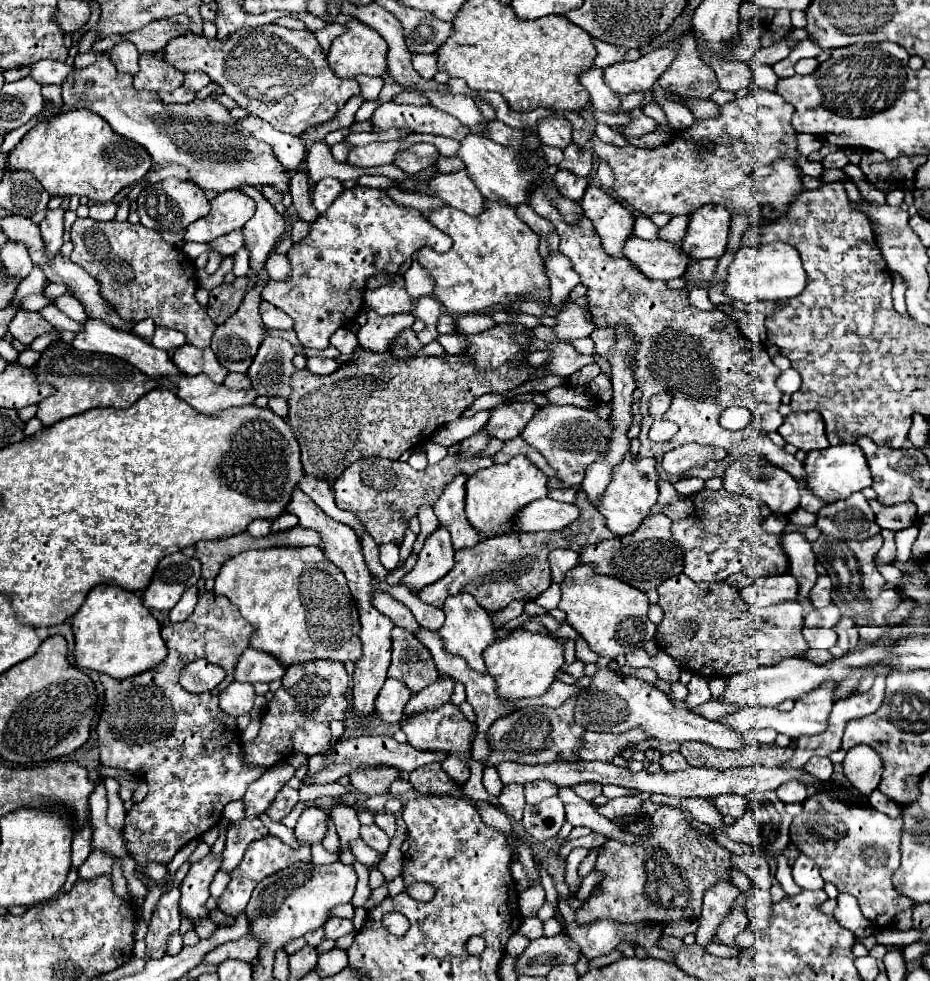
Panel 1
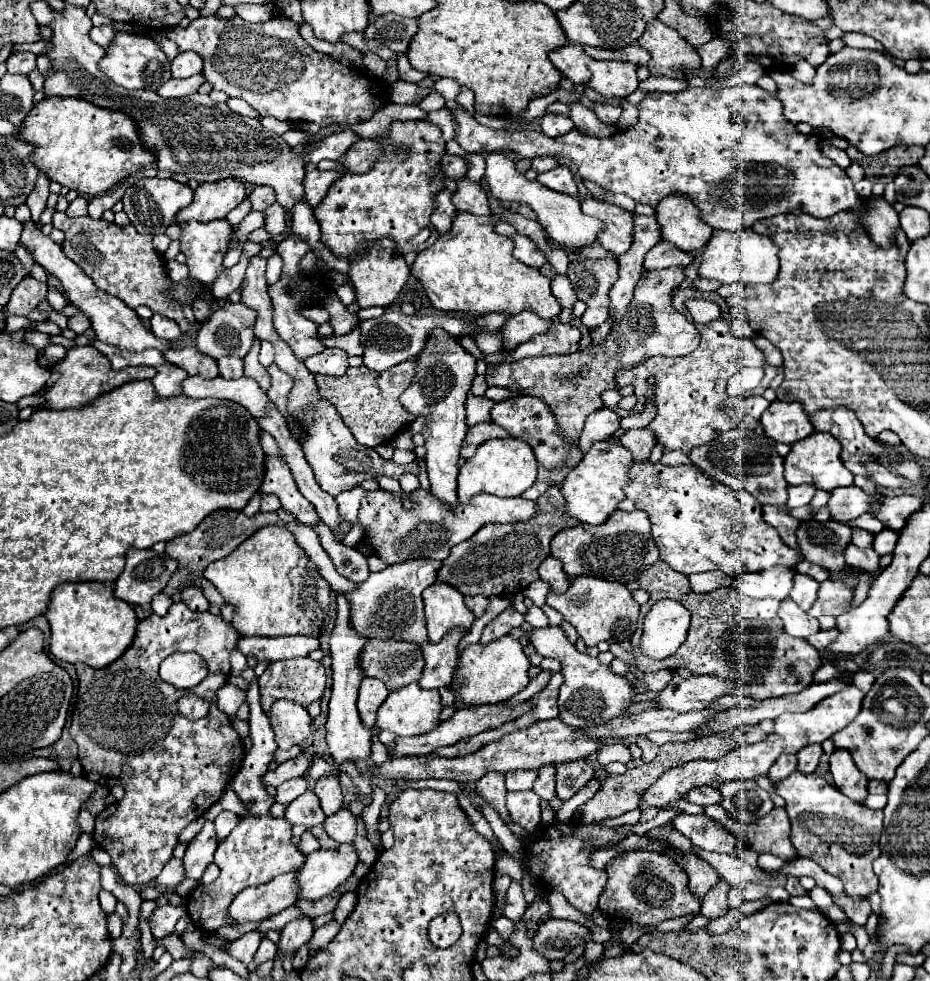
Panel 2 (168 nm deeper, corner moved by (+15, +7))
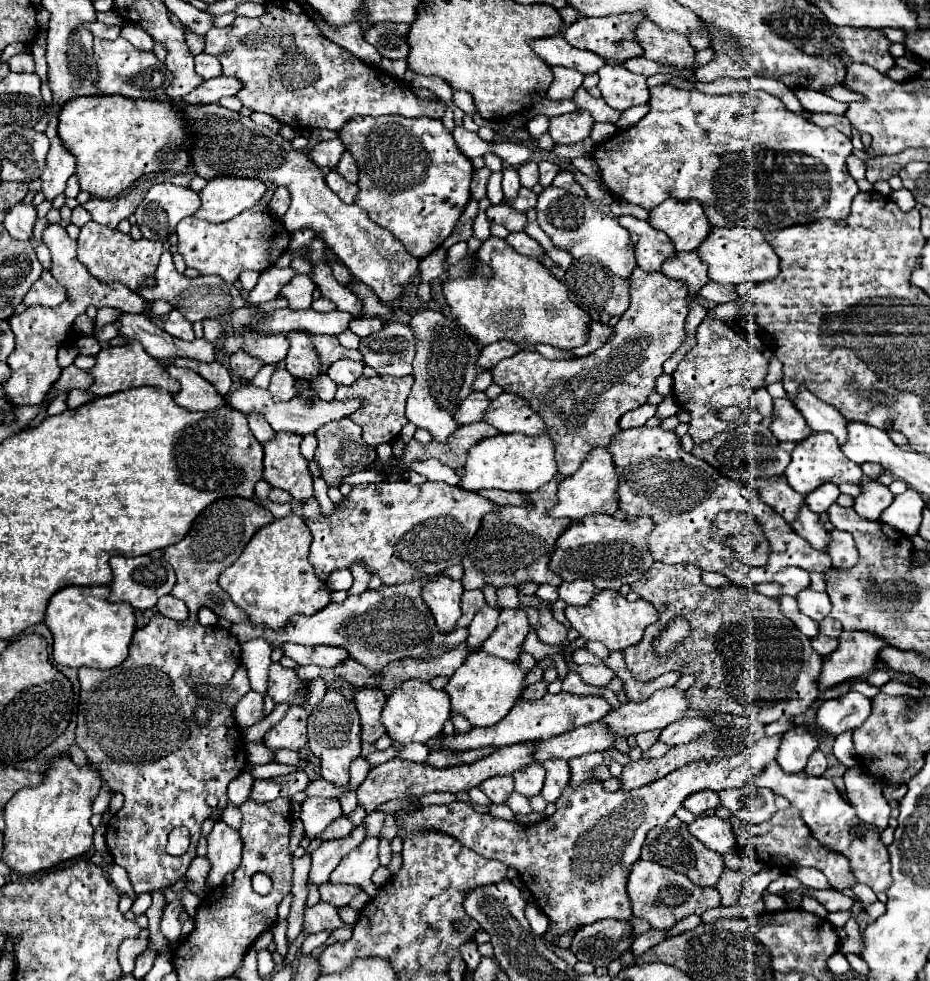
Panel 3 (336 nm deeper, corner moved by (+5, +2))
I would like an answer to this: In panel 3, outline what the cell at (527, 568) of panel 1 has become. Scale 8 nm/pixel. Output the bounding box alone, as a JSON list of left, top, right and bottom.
[463,480,573,590]

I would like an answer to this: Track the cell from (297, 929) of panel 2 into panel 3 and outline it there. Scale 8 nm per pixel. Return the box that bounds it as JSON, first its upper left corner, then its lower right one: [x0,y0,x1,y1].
[303,902,343,934]

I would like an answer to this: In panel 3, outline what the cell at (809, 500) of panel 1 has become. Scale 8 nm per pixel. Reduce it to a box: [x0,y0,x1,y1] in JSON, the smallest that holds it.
[805,484,839,514]

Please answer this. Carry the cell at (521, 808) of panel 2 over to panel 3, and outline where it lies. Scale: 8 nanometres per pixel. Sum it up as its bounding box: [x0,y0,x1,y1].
[507,792,533,816]

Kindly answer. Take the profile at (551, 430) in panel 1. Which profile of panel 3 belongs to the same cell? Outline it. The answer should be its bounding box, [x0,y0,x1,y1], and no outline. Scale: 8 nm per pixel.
[483,392,547,436]

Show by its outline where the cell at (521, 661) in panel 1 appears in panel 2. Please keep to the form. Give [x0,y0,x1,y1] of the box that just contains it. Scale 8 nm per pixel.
[453,635,531,707]

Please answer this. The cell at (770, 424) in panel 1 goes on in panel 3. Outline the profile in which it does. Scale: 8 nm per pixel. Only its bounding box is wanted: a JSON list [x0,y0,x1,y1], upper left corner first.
[753,388,773,416]

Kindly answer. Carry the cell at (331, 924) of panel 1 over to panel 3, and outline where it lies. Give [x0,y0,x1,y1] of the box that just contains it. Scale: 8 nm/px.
[319,882,363,908]

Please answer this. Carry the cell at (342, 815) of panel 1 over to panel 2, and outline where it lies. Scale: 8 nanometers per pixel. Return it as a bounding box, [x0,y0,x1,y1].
[315,775,343,815]

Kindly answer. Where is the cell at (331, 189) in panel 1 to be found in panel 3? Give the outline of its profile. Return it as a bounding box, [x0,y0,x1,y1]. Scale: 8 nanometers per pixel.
[325,170,359,204]

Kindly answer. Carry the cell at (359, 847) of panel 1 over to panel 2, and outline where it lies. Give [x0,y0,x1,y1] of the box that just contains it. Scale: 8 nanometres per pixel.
[285,791,325,827]

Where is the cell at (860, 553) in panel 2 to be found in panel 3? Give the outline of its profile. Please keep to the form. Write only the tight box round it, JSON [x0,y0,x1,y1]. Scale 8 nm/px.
[829,528,857,568]

